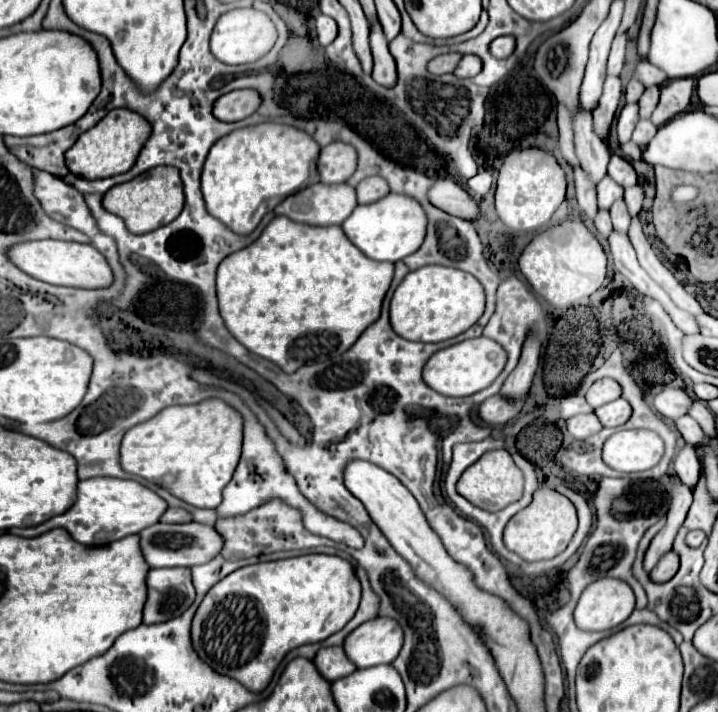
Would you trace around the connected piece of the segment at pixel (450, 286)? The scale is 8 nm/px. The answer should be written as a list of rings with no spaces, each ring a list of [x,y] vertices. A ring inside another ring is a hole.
[[[430,265],[410,271],[396,287],[390,303],[390,323],[392,329],[404,339],[438,343],[470,329],[482,317],[484,305],[486,297],[482,283],[470,273],[454,267]]]

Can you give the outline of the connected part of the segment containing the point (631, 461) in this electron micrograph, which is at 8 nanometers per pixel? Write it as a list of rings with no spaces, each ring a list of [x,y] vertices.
[[[648,429],[618,431],[604,443],[602,459],[608,467],[634,473],[652,469],[664,455],[664,441],[658,433]]]

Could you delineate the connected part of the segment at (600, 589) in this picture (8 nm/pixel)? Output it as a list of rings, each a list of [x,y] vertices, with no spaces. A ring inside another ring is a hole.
[[[602,577],[582,591],[574,611],[574,621],[586,631],[614,629],[630,617],[634,601],[634,591],[626,581]]]

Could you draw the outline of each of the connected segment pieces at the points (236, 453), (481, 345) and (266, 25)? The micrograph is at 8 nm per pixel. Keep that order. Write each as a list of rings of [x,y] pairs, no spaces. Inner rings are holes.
[[[218,397],[194,405],[174,405],[132,427],[122,439],[122,469],[166,487],[196,507],[218,507],[222,489],[240,461],[242,415]]]
[[[476,337],[434,353],[424,365],[422,375],[424,375],[424,381],[434,391],[446,397],[468,397],[492,385],[492,381],[502,373],[504,365],[506,365],[506,351],[502,349],[502,345],[498,345],[488,337]]]
[[[232,9],[218,19],[212,31],[210,49],[218,61],[226,65],[242,65],[242,63],[254,63],[260,57],[264,57],[274,47],[276,39],[278,31],[266,13],[256,9]]]

